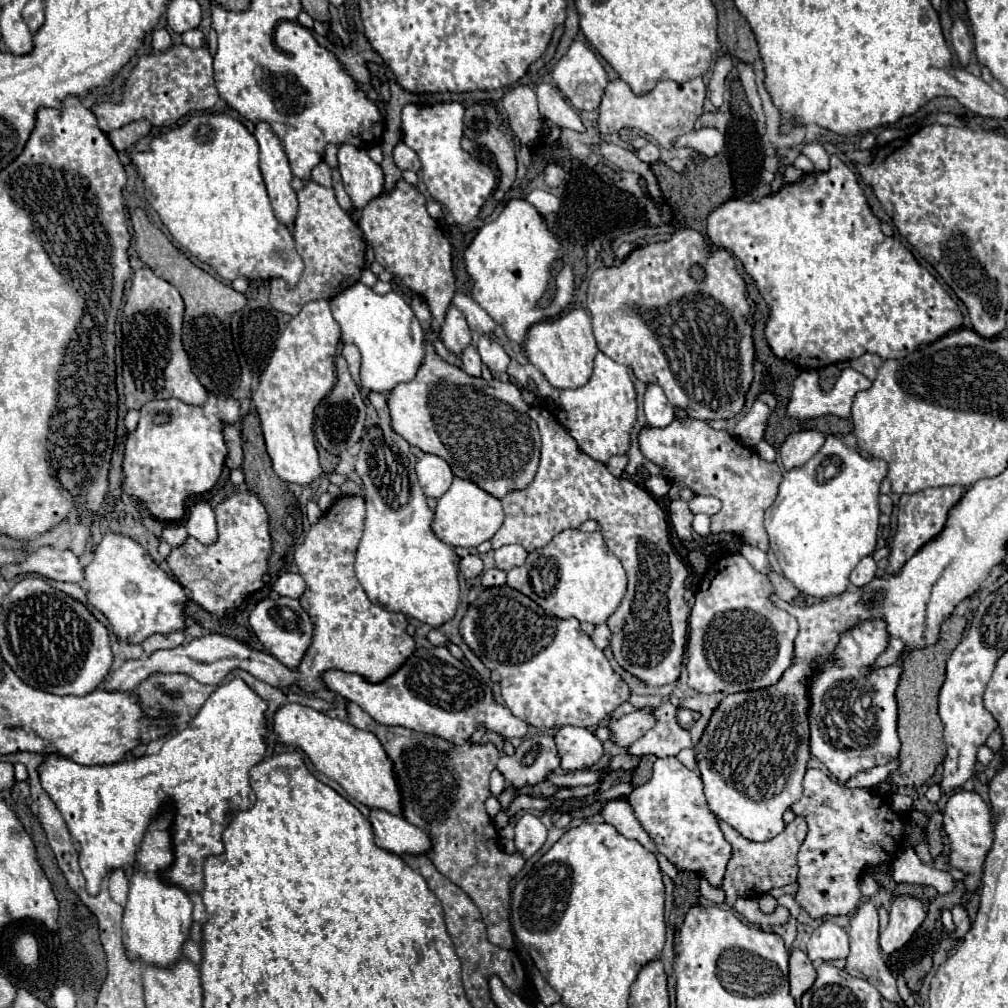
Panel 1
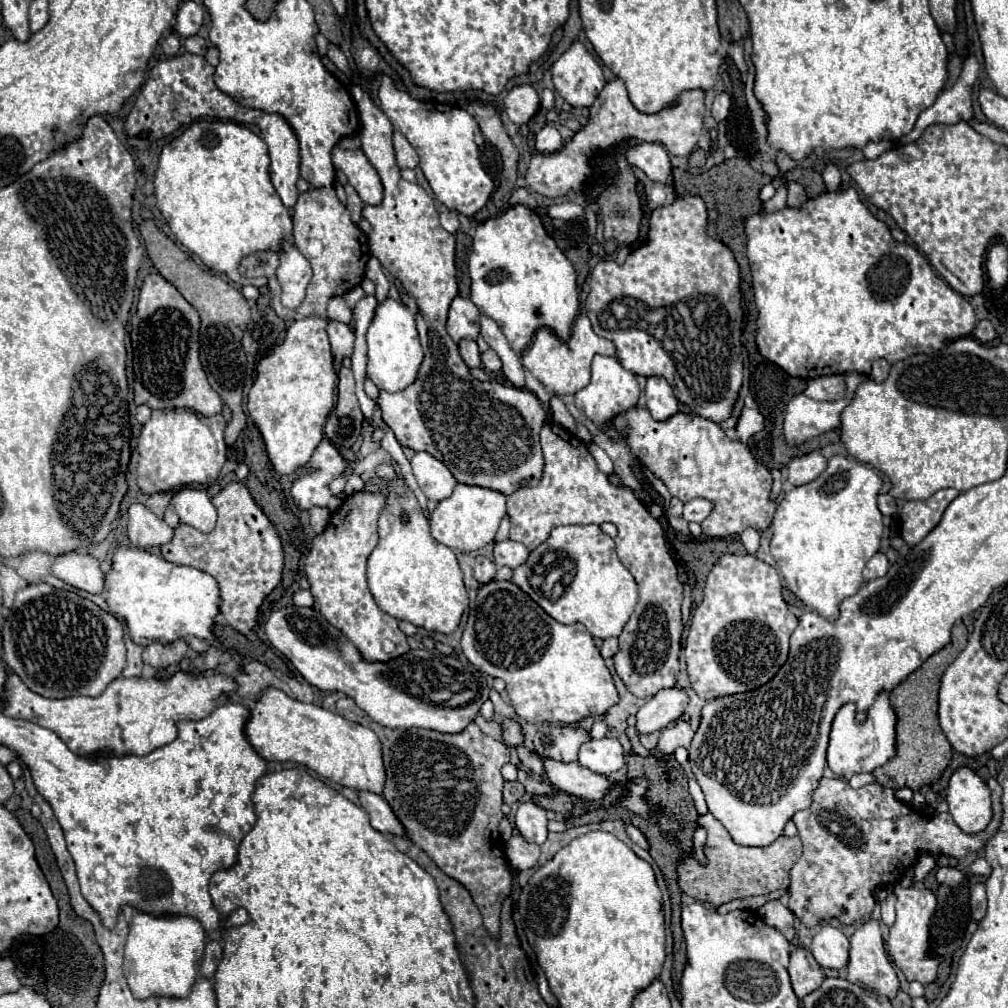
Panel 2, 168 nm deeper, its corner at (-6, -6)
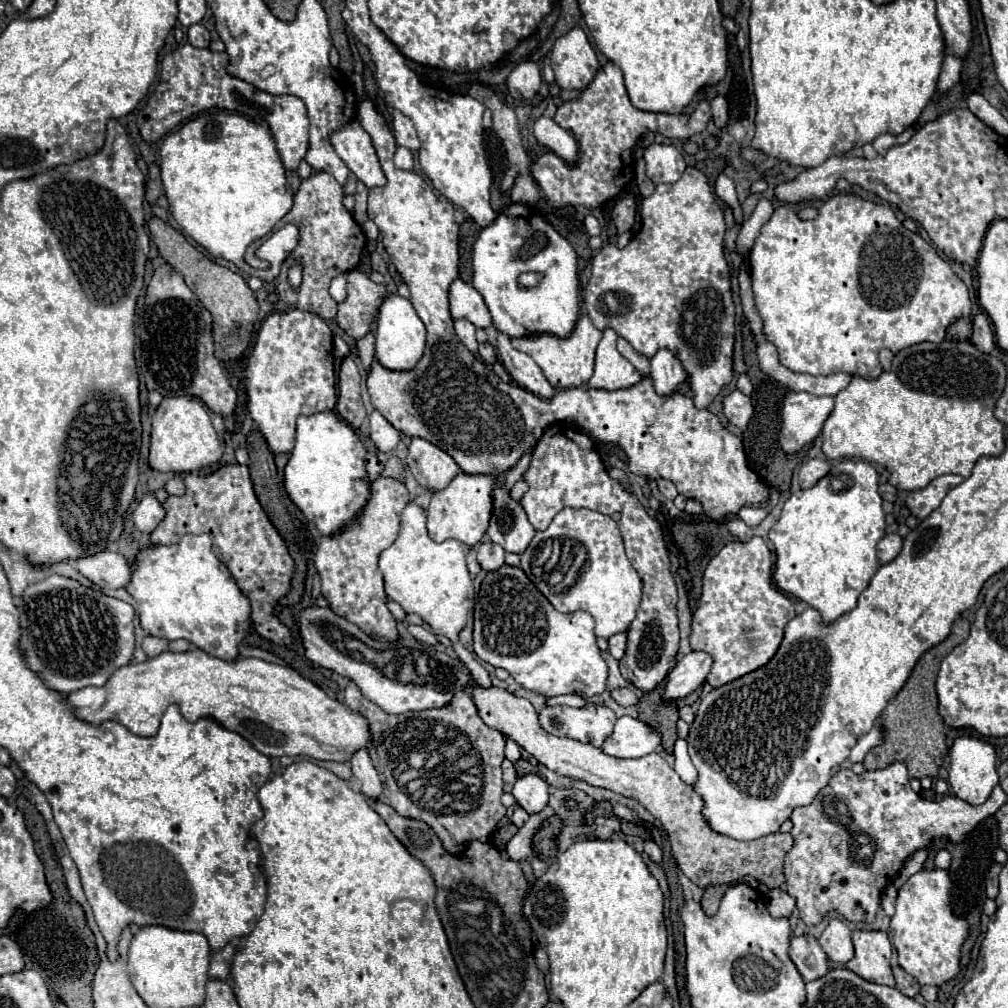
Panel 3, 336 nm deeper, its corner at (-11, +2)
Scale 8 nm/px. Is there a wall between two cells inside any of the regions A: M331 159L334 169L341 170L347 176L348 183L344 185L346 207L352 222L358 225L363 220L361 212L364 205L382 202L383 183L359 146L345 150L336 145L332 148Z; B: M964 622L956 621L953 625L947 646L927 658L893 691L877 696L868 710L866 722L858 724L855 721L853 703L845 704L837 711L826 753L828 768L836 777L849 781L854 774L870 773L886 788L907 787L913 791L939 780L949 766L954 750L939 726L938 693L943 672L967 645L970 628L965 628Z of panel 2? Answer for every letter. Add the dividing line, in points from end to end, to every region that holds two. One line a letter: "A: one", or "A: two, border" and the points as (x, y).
A: two, border (347, 183), (355, 190), (364, 204)
B: two, border (889, 693), (888, 700), (896, 717), (894, 725), (894, 754), (887, 761), (869, 772)

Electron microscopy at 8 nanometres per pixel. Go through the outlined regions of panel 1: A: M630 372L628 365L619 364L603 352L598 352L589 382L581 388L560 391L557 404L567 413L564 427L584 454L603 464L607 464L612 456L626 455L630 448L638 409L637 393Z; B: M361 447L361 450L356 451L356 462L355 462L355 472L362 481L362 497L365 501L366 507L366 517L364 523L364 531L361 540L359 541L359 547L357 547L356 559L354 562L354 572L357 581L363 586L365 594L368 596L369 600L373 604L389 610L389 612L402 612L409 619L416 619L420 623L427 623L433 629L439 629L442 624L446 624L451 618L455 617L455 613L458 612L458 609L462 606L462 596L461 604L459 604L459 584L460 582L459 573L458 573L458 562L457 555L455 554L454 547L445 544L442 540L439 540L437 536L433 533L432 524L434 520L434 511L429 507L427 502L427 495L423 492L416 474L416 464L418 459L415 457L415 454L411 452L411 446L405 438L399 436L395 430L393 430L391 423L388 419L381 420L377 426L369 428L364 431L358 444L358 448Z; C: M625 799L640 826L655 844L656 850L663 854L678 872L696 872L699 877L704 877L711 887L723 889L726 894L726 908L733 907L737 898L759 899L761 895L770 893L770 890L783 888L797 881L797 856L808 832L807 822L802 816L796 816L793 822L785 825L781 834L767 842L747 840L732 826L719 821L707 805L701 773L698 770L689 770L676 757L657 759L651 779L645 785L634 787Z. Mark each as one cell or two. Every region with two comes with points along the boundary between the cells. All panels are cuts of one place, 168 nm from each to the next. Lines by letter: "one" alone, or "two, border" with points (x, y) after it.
A: one
B: one
C: two, border (720, 821), (721, 833), (731, 847), (731, 855), (721, 879), (721, 888)

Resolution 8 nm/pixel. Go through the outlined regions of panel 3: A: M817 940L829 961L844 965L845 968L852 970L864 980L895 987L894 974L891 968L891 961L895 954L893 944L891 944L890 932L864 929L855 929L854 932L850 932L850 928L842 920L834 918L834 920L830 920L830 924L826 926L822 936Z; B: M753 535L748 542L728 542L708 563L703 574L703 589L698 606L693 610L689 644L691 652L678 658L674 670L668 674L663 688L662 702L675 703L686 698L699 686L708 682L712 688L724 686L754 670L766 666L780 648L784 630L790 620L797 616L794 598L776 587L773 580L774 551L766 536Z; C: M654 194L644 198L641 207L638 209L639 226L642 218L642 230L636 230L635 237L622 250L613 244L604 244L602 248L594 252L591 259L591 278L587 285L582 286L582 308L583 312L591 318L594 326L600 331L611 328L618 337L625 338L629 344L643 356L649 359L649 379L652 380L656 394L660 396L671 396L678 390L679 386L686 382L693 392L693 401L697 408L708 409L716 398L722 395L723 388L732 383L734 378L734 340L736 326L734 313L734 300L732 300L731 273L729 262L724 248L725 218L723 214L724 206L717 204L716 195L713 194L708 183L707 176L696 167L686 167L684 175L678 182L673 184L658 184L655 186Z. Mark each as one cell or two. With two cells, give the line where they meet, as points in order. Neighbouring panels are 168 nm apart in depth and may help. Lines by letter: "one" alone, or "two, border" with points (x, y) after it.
A: two, border (853, 932), (850, 935), (850, 939), (854, 955), (844, 966)
B: two, border (692, 651), (704, 651), (712, 661), (709, 671), (705, 676), (705, 681)
C: two, border (648, 358), (659, 349), (666, 348), (681, 363), (685, 381)

